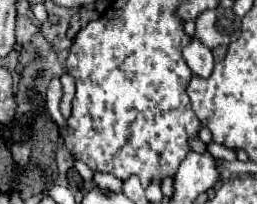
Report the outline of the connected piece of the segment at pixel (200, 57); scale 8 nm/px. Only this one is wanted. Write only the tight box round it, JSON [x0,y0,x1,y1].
[182,37,214,77]

